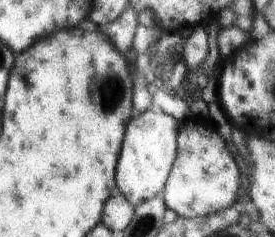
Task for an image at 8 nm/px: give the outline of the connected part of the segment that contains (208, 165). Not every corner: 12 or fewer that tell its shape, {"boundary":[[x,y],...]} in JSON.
{"boundary":[[204,119],[180,126],[161,193],[193,219],[236,206],[241,169]]}

